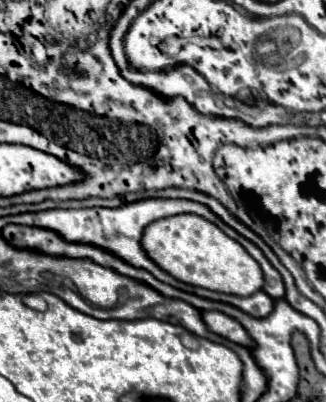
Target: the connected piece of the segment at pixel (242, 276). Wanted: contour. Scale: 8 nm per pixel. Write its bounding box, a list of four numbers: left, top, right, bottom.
[142,213,264,297]

